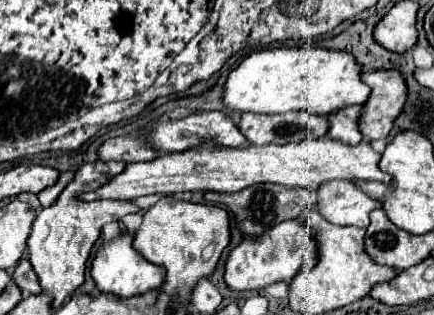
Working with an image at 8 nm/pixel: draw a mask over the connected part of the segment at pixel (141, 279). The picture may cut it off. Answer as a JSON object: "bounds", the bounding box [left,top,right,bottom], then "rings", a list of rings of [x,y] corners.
{"bounds":[91,234,165,298],"rings":[[[121,234],[115,240],[103,244],[103,248],[97,252],[97,256],[93,260],[91,276],[93,276],[99,292],[111,292],[119,298],[133,298],[133,296],[141,296],[141,294],[147,294],[147,292],[163,286],[165,268],[147,262],[141,254],[137,254],[133,250],[131,242],[133,242],[133,234]]]}

